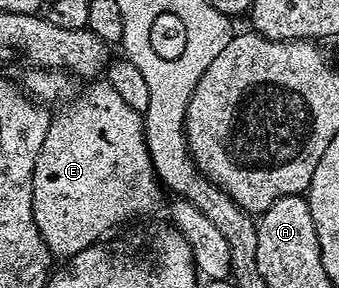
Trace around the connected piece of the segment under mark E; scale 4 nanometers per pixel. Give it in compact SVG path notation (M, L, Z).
M91 81L51 120L45 133L45 145L33 169L33 221L51 250L52 256L70 257L81 249L100 242L110 227L147 211L159 203L161 184L149 157L147 138L143 132L143 115L129 109L121 96L106 81Z

